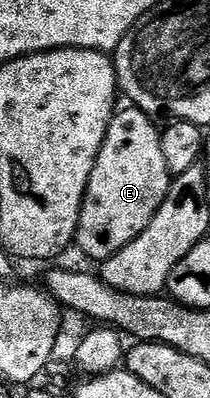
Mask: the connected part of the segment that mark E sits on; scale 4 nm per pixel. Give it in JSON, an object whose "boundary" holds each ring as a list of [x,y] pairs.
{"boundary":[[[137,107],[126,108],[130,109],[119,108],[110,120],[82,200],[76,245],[95,263],[107,261],[128,247],[152,223],[152,215],[170,190],[172,178],[160,151],[162,135],[159,126],[154,126],[155,118]]]}

